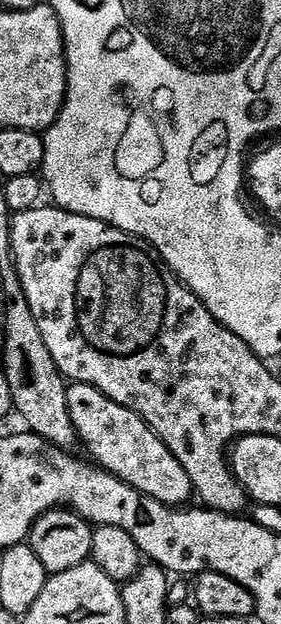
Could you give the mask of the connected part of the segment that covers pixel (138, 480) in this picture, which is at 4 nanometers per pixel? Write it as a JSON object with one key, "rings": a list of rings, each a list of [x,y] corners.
{"rings":[[[72,383],[69,386],[68,404],[70,405],[70,417],[76,427],[79,442],[88,446],[89,453],[93,455],[91,458],[103,470],[110,472],[111,475],[117,475],[119,479],[126,481],[134,489],[162,501],[167,507],[179,508],[181,505],[187,504],[184,502],[188,498],[190,500],[193,498],[194,488],[190,477],[186,477],[186,469],[182,469],[182,465],[178,465],[174,453],[170,453],[167,445],[148,428],[147,423],[136,412],[118,405],[113,399],[106,397],[98,389],[94,389],[85,383]]]}

